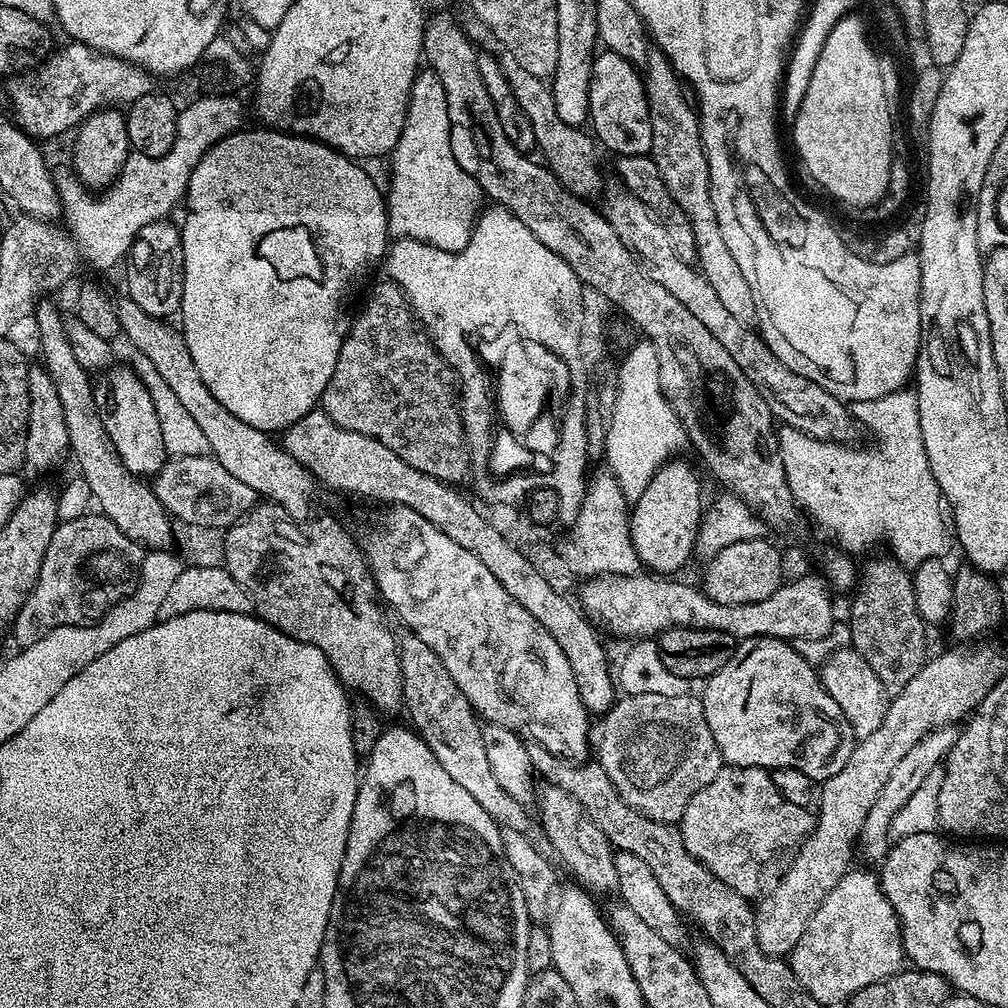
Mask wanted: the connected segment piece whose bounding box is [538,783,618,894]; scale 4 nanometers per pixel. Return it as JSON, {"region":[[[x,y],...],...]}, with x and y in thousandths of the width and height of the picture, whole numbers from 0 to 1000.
{"region":[[[537,777],[534,782],[534,794],[536,790],[536,813],[534,810],[534,817],[540,820],[540,829],[548,836],[548,841],[552,844],[551,852],[563,860],[563,865],[568,869],[570,876],[575,881],[582,883],[584,886],[590,885],[611,885],[613,879],[613,863],[611,862],[611,845],[607,836],[601,831],[601,827],[597,827],[597,823],[593,823],[593,819],[589,819],[589,815],[585,815],[585,808],[581,808],[581,804],[577,804],[577,800],[573,800],[573,796],[569,796],[569,792],[565,792],[565,788],[562,788],[562,784],[554,784],[554,780],[549,778]]]}

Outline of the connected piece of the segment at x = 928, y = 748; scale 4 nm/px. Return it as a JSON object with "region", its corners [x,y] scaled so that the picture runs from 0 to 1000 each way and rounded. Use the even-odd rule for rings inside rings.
{"region":[[[948,720],[927,724],[923,728],[919,728],[919,732],[915,732],[915,736],[907,736],[905,743],[887,759],[887,764],[883,767],[879,780],[875,780],[875,788],[871,788],[871,792],[867,792],[867,800],[863,800],[863,808],[859,808],[859,813],[855,815],[851,830],[852,848],[857,848],[861,853],[869,853],[868,855],[876,854],[877,850],[881,848],[883,840],[881,824],[883,815],[887,815],[887,808],[891,808],[891,804],[895,804],[895,800],[899,800],[899,795],[910,786],[911,780],[915,780],[919,768],[923,768],[923,764],[934,761],[935,755],[939,751],[950,731],[952,731],[952,722]]]}

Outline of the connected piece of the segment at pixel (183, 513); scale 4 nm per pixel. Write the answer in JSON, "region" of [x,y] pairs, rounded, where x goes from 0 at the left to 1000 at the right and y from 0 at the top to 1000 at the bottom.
{"region":[[[185,451],[166,455],[152,473],[151,485],[155,496],[174,515],[219,526],[234,520],[256,498],[254,488],[233,474],[232,470],[225,469],[209,451]]]}

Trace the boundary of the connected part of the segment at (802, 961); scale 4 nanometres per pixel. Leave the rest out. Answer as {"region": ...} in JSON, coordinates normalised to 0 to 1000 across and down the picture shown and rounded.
{"region":[[[849,864],[840,865],[815,891],[815,899],[808,903],[808,911],[800,915],[796,931],[784,945],[792,974],[819,998],[836,997],[855,978],[888,968],[899,956],[893,912],[873,881],[872,868]]]}

